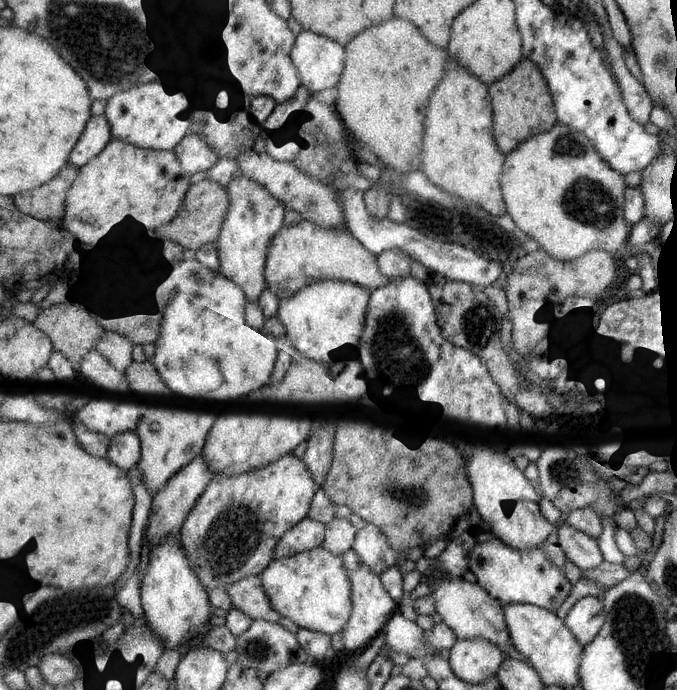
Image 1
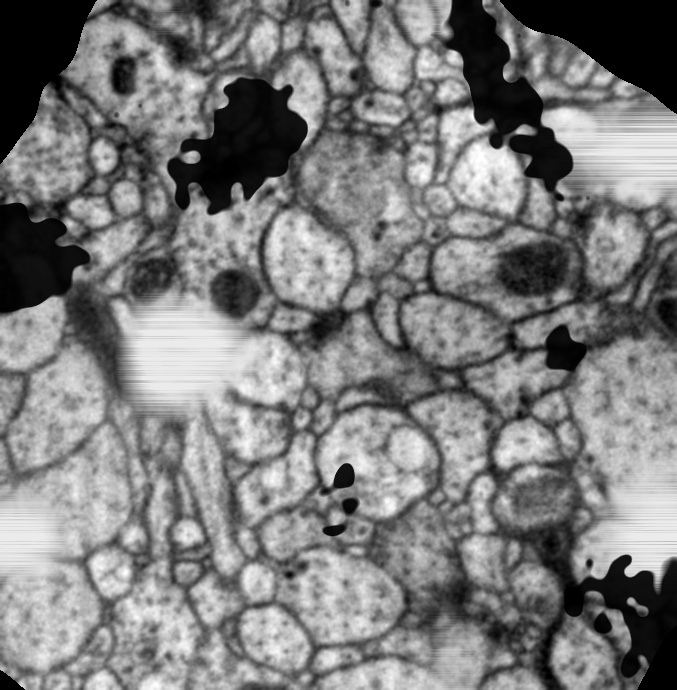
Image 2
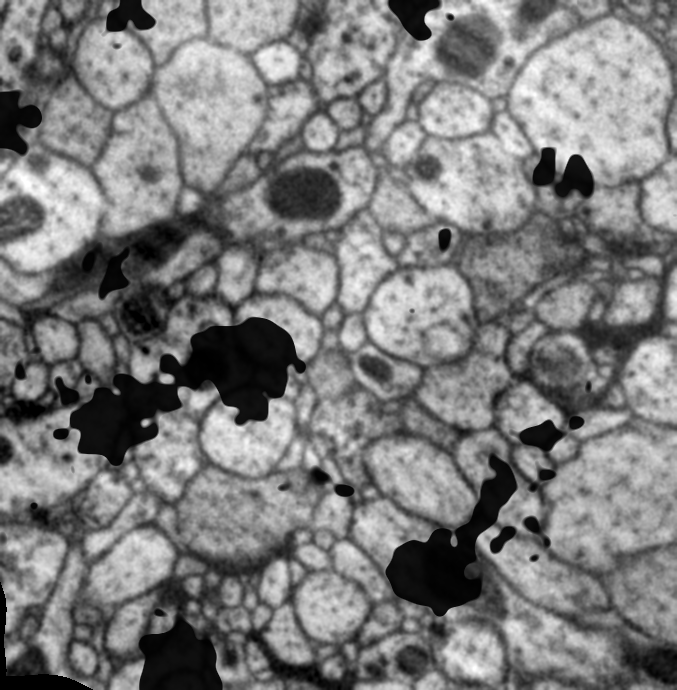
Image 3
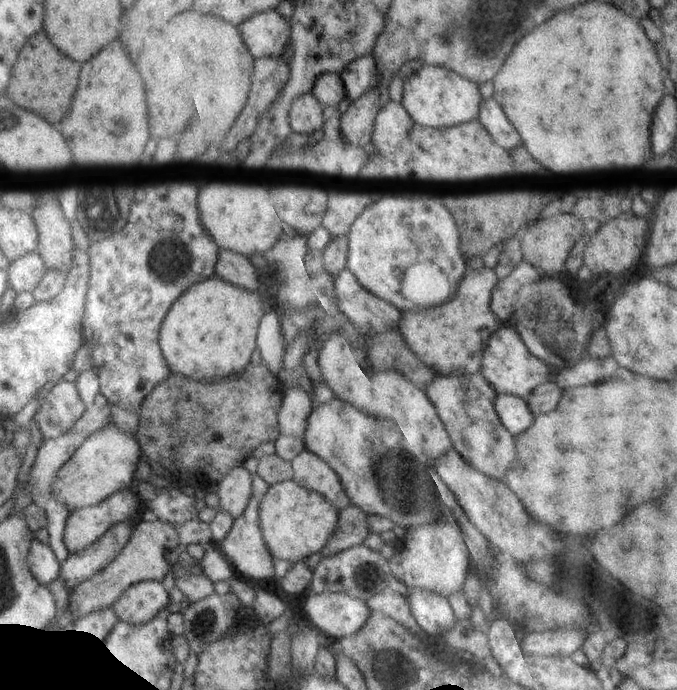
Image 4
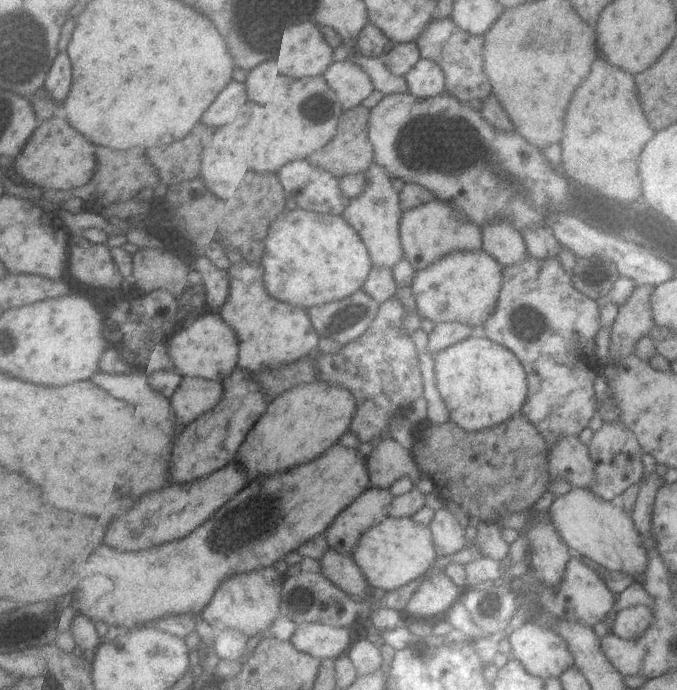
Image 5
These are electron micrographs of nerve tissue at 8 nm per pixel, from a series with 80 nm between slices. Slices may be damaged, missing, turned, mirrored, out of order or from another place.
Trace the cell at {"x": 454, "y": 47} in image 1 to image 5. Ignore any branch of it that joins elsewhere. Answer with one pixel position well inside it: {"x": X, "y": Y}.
{"x": 637, "y": 29}

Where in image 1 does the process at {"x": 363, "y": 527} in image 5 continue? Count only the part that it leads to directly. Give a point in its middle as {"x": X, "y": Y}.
{"x": 309, "y": 535}

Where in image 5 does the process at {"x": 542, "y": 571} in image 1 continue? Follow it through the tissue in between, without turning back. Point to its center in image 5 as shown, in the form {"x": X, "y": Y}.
{"x": 584, "y": 598}

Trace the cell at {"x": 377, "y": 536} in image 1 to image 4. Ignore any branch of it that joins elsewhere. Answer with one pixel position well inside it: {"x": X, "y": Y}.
{"x": 234, "y": 489}

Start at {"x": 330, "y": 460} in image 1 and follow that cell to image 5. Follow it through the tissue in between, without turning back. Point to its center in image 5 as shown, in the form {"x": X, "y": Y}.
{"x": 389, "y": 461}

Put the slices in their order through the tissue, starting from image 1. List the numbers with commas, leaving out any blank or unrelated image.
1, 2, 4, 3, 5

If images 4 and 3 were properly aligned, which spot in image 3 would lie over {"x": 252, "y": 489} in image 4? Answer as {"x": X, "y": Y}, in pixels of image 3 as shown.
{"x": 293, "y": 577}

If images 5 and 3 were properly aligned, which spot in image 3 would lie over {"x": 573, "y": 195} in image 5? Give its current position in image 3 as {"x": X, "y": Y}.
{"x": 164, "y": 239}

